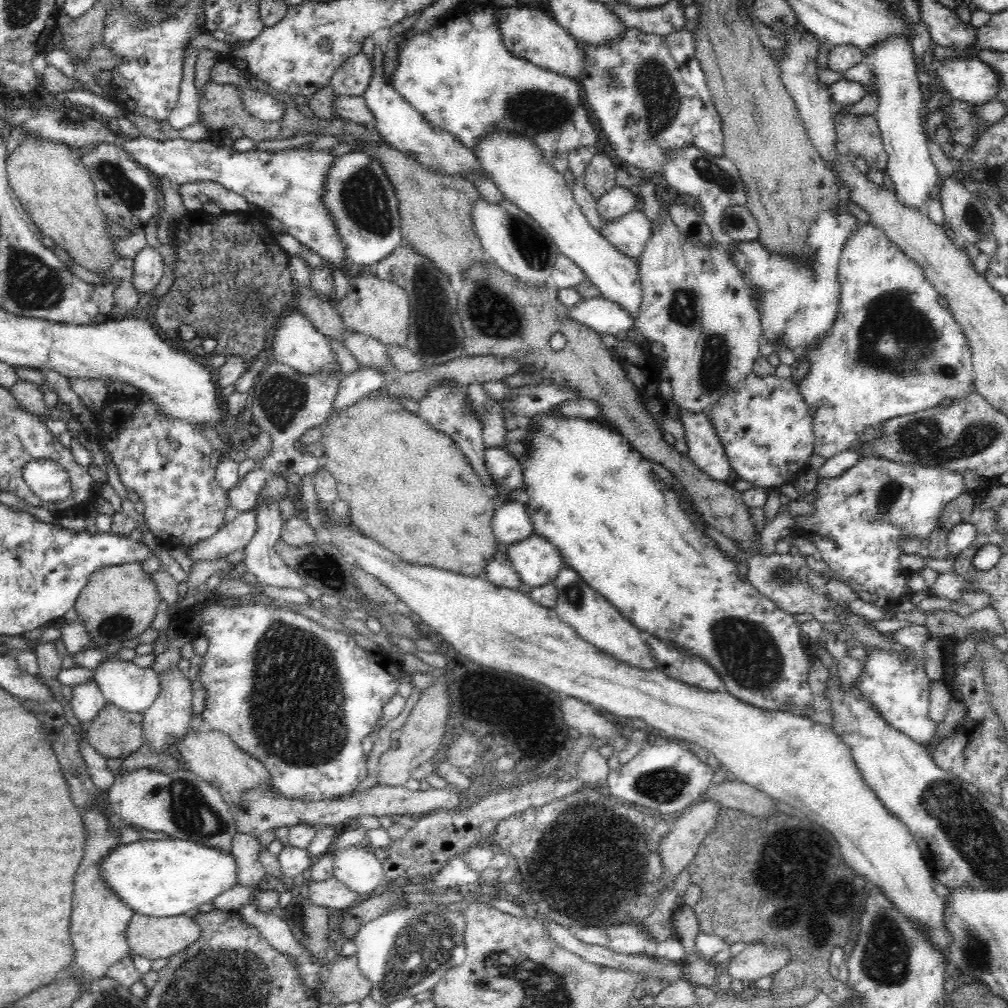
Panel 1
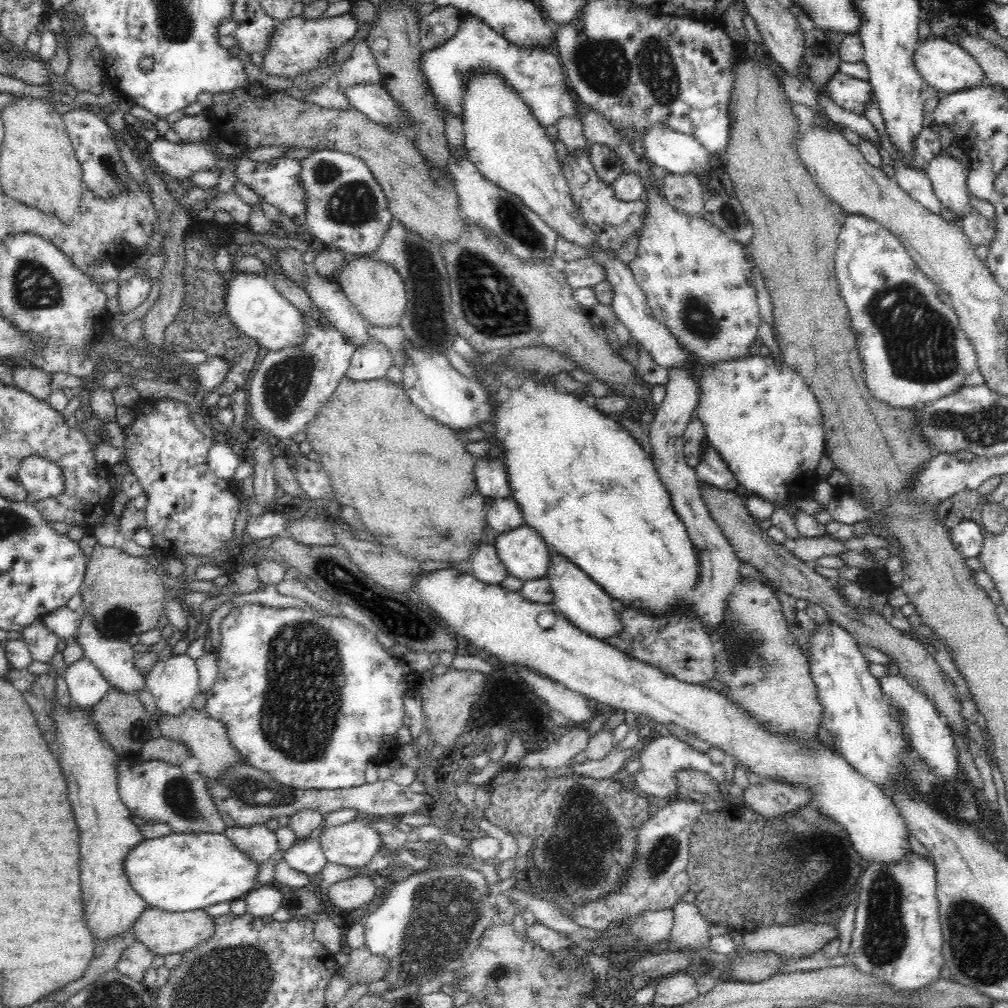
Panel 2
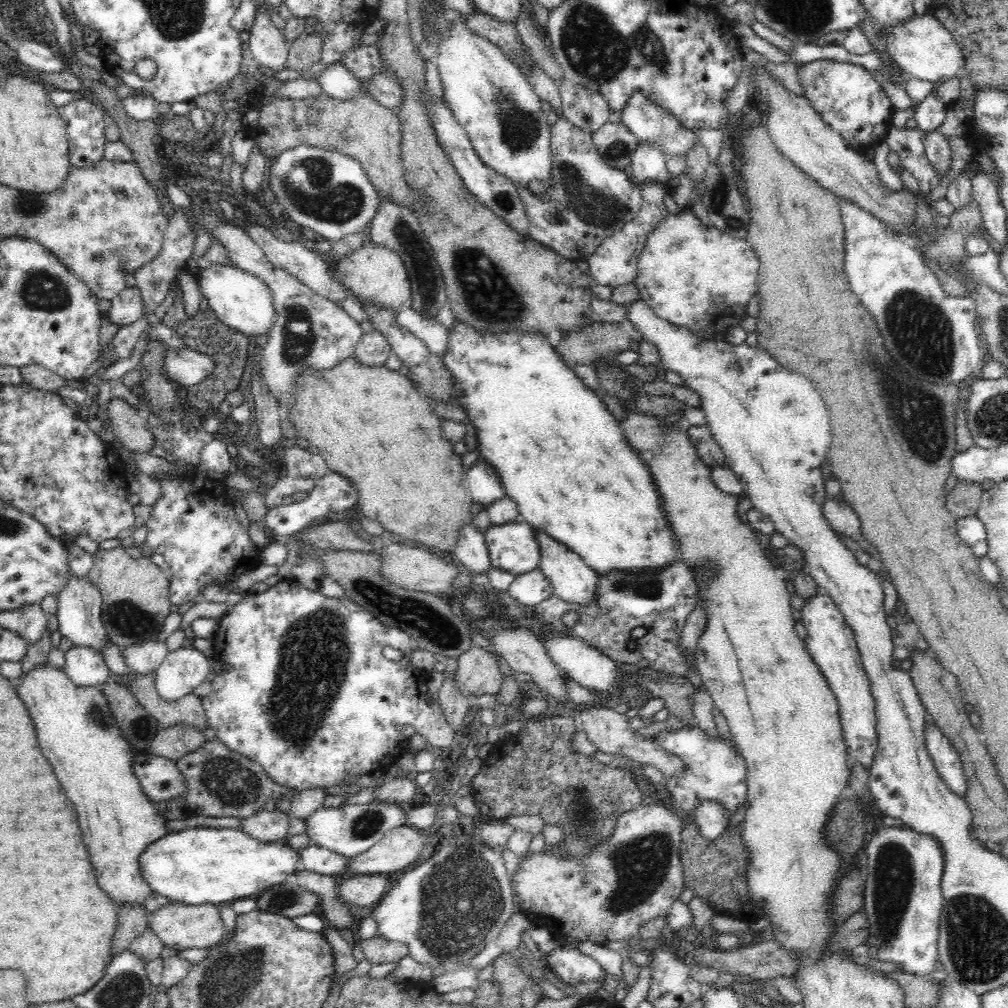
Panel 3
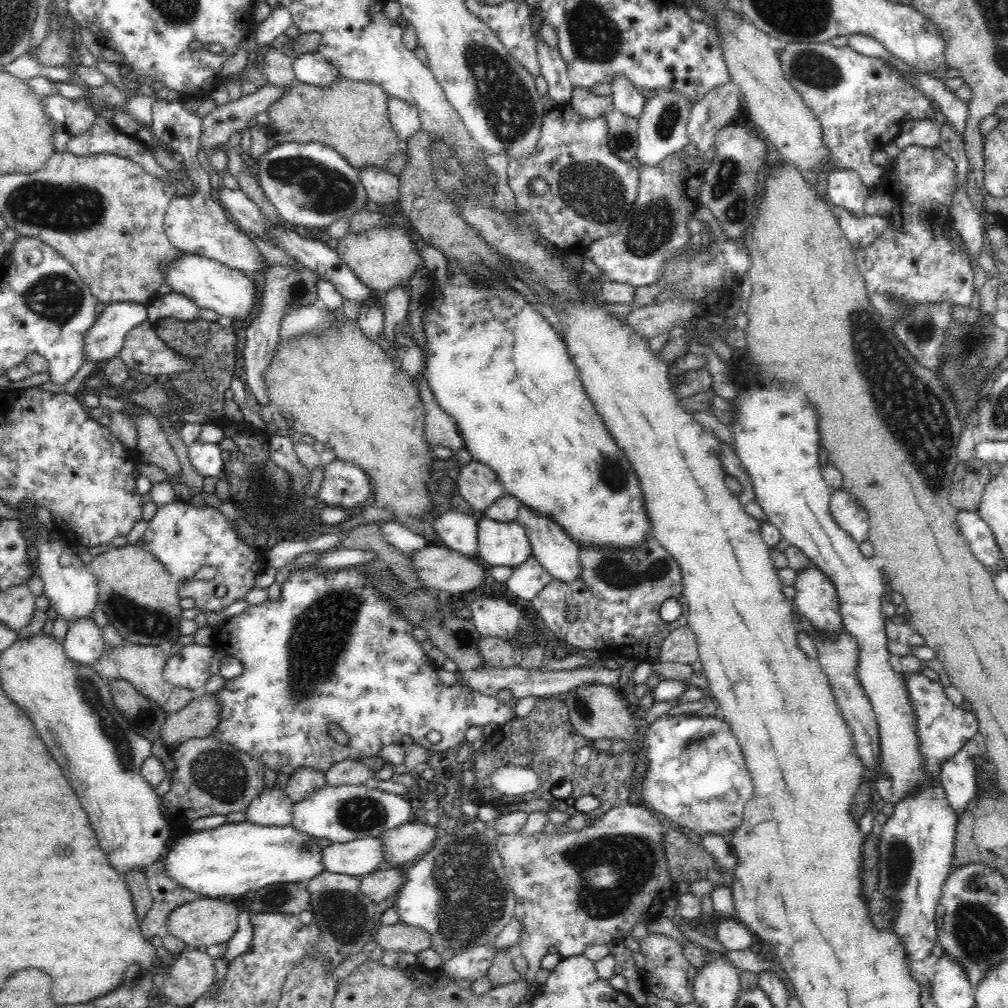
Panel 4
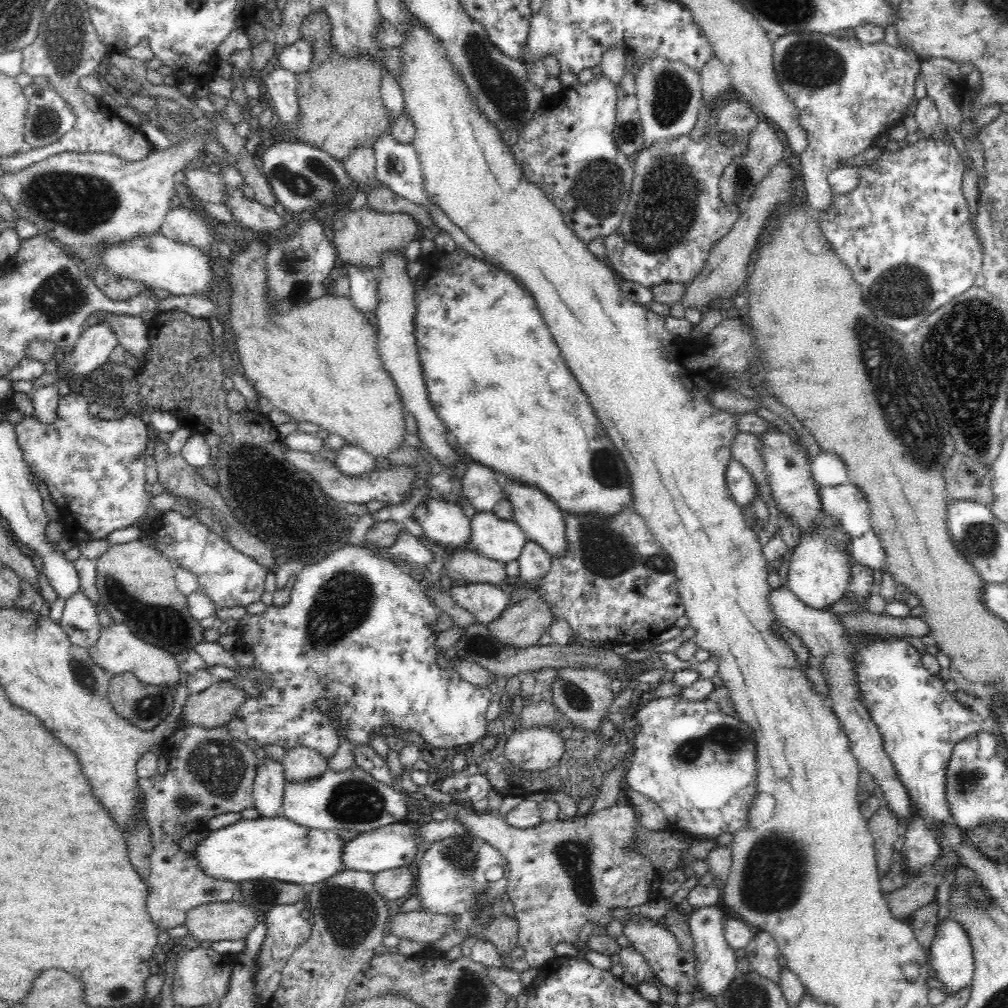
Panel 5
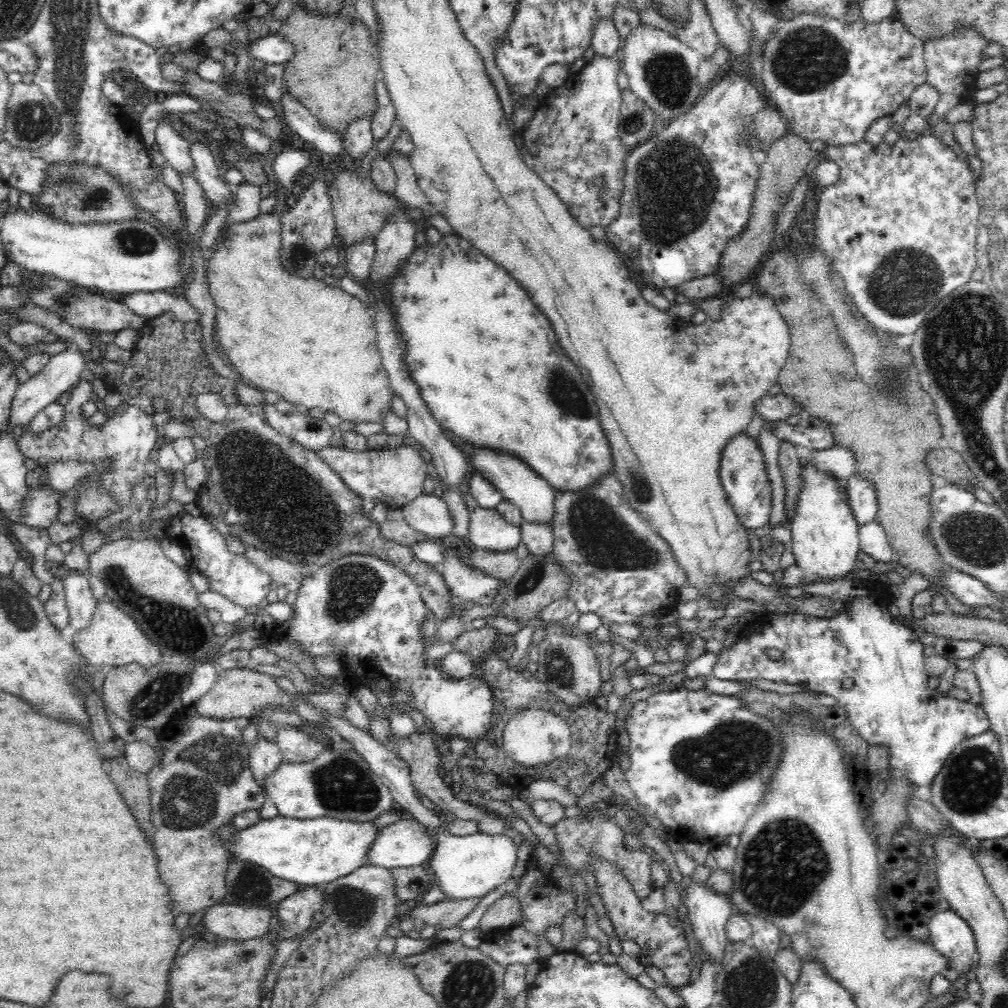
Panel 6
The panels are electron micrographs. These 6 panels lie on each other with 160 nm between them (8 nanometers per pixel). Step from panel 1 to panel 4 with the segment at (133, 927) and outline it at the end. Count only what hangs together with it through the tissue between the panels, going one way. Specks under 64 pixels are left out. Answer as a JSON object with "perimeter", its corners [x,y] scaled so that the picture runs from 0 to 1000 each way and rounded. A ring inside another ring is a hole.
{"perimeter":[[[195,891],[173,901],[165,911],[167,927],[179,931],[185,940],[197,942],[211,937],[225,936],[234,925],[234,909],[236,900],[228,897],[230,894],[220,892]]]}

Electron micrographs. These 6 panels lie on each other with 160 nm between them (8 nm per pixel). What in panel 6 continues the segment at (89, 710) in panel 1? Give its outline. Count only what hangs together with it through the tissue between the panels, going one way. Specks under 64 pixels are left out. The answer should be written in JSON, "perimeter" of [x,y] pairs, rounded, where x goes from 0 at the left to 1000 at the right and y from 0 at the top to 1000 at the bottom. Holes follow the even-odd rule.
{"perimeter":[[[67,566],[63,575],[68,608],[67,619],[75,626],[83,625],[92,615],[96,596],[91,591],[88,575],[79,568]]]}

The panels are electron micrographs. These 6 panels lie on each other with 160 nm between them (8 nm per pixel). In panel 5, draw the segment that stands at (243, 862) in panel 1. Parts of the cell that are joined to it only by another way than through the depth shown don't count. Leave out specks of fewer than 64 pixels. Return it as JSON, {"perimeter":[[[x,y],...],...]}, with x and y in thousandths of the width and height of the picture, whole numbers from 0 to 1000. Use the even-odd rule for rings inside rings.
{"perimeter":[[[265,752],[262,758],[255,761],[251,778],[251,802],[256,806],[256,812],[271,813],[281,810],[282,785],[281,759]]]}

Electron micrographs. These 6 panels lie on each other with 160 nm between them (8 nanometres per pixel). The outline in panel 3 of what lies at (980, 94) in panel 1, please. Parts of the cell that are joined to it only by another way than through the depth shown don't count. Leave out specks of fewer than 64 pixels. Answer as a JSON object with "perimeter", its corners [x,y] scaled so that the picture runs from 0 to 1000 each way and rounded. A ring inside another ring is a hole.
{"perimeter":[[[924,13],[907,15],[897,24],[889,25],[880,32],[878,38],[880,52],[892,63],[892,67],[902,77],[912,77],[921,81],[938,81],[956,74],[957,58],[951,44],[945,39],[943,32]]]}

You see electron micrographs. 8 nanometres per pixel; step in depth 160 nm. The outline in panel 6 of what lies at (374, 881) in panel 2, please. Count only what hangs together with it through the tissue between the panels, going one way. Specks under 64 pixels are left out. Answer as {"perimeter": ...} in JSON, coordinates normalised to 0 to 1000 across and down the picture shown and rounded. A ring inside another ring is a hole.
{"perimeter":[[[419,858],[408,861],[389,861],[386,864],[391,872],[391,886],[397,895],[412,892],[431,879]]]}

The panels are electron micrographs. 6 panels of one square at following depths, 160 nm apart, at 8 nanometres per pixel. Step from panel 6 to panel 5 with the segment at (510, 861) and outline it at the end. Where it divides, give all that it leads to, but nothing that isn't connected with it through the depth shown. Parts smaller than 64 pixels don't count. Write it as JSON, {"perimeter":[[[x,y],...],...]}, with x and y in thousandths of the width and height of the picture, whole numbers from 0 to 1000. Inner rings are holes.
{"perimeter":[[[462,822],[458,829],[450,827],[440,833],[429,836],[427,841],[421,845],[415,857],[415,872],[411,877],[413,886],[408,889],[415,890],[417,901],[413,904],[440,908],[448,910],[448,917],[443,926],[451,926],[463,932],[480,932],[481,923],[486,916],[500,907],[500,894],[498,888],[503,885],[503,873],[505,864],[502,854],[496,846],[481,833],[470,829],[465,822]]]}

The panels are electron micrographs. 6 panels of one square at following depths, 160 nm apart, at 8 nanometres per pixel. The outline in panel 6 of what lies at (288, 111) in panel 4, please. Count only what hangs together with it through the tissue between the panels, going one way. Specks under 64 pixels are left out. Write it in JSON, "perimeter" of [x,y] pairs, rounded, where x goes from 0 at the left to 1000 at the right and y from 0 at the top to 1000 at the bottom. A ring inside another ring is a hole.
{"perimeter":[[[298,4],[290,9],[283,25],[273,27],[273,30],[282,35],[293,48],[290,60],[282,63],[283,87],[294,96],[298,103],[303,105],[322,129],[334,133],[341,141],[345,133],[345,125],[349,121],[363,117],[363,115],[368,115],[370,119],[376,106],[372,83],[378,74],[378,63],[367,31],[353,14],[342,19],[337,19],[336,15],[333,17],[312,15],[306,13]]]}

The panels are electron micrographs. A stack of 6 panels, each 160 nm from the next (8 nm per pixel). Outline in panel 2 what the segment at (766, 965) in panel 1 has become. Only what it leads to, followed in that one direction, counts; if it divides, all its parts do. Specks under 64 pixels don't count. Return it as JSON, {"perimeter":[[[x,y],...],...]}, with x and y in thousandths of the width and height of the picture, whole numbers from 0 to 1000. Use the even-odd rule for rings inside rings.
{"perimeter":[[[792,917],[792,919],[764,919],[748,923],[748,925],[737,926],[737,939],[733,942],[738,945],[768,945],[778,951],[789,952],[800,950],[813,942],[829,929],[829,923],[825,919],[815,917]]]}

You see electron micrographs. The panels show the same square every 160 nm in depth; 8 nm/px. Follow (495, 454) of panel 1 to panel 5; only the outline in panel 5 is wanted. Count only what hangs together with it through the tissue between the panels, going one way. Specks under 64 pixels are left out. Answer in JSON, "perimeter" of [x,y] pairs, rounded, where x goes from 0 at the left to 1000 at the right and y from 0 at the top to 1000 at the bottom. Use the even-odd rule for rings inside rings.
{"perimeter":[[[476,459],[468,460],[461,466],[460,471],[454,474],[457,480],[458,492],[466,497],[471,506],[475,508],[489,508],[489,504],[500,494],[499,484],[492,474],[493,469]]]}

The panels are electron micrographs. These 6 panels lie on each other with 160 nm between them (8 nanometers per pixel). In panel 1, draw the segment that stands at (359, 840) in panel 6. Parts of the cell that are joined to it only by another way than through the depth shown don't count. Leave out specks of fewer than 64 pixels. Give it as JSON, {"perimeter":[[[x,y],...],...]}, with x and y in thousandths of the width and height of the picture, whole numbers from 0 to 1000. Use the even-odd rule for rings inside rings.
{"perimeter":[[[169,830],[155,833],[140,831],[135,835],[117,838],[97,855],[97,866],[103,878],[107,878],[107,882],[111,884],[111,888],[115,888],[119,896],[129,900],[131,907],[155,911],[183,908],[194,902],[198,897],[211,894],[216,887],[230,881],[234,875],[234,857],[231,848],[224,848],[220,844],[194,834]]]}

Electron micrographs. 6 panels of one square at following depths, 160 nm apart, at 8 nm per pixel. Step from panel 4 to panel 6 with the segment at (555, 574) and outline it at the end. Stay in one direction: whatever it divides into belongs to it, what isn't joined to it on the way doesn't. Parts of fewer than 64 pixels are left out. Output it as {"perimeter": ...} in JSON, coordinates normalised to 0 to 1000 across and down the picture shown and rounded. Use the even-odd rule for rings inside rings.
{"perimeter":[[[469,444],[466,456],[469,464],[488,479],[498,491],[500,497],[512,501],[516,505],[518,517],[548,524],[551,511],[551,487],[544,477],[538,475],[520,457],[500,447]]]}

